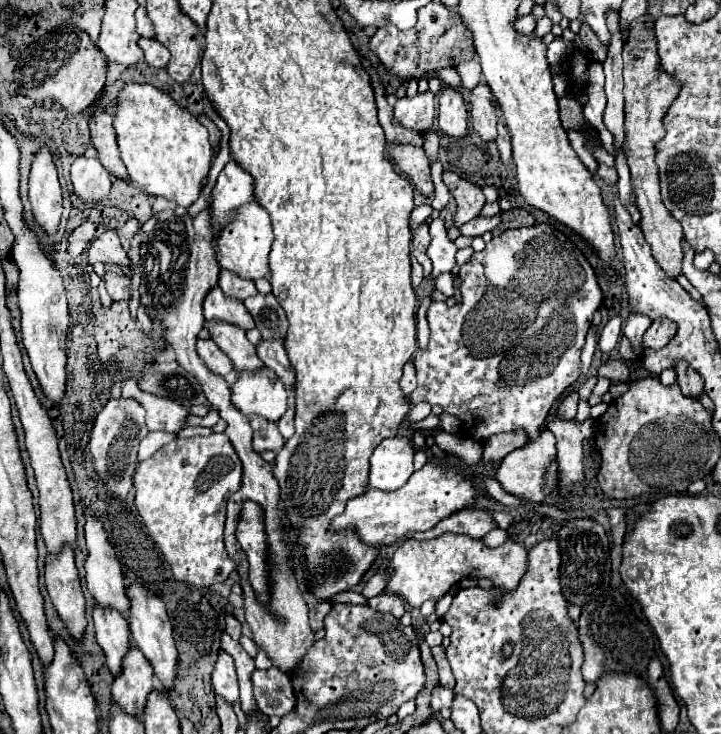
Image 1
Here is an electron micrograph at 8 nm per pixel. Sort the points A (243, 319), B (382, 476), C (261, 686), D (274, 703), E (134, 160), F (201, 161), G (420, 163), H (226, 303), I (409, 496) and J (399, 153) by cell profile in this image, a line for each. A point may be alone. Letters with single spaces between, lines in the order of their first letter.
A H
B
C D
E F
G J
I

